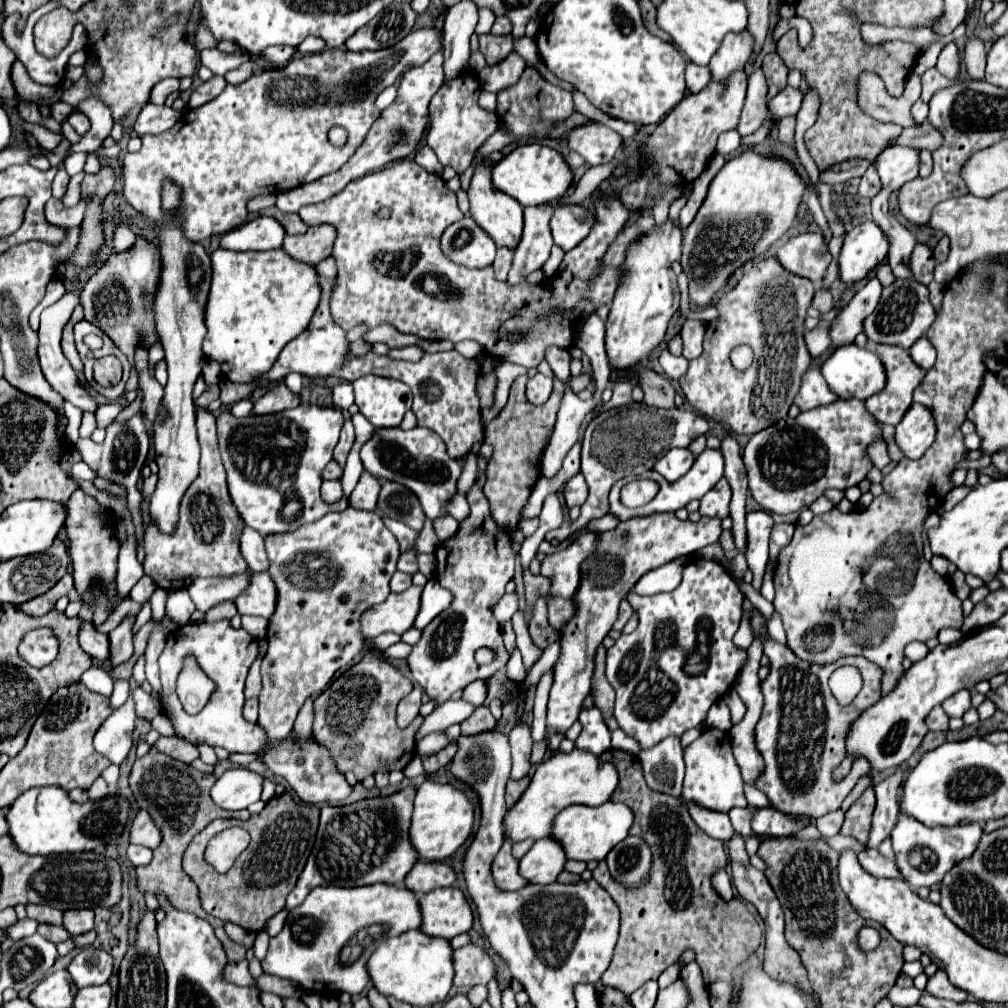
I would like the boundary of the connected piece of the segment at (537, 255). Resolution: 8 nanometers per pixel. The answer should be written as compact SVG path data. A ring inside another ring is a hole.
M545 205L525 207L525 225L519 245L515 247L513 265L509 271L509 283L519 283L527 279L529 273L543 267L549 259L549 251L553 247L553 237L549 229L549 221L553 217L553 209Z

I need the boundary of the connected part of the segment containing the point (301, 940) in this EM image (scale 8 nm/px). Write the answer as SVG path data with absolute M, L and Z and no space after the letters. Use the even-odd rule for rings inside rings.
M375 883L365 887L335 887L335 885L315 887L307 899L289 913L283 931L277 937L271 937L267 957L261 961L263 971L295 979L305 991L323 993L341 993L347 991L357 995L369 983L367 961L377 945L393 933L405 933L409 929L419 929L421 925L421 907L419 899L411 889ZM367 889L379 891L385 897L381 909L373 907L373 895Z

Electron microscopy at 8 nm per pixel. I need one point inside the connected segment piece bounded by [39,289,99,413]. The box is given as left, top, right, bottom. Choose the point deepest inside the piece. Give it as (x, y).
(56, 368)

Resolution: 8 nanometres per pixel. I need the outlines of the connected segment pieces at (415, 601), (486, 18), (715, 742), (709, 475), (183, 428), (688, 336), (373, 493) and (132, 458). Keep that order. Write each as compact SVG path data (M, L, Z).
M411 585L407 591L403 591L403 593L391 593L383 603L369 607L363 613L363 617L361 617L361 631L365 633L365 637L377 637L377 635L387 633L387 631L403 635L405 631L409 631L413 627L413 623L415 623L417 613L419 613L421 593L423 593L421 585Z
M479 9L479 25L477 25L477 33L489 33L491 25L495 21L495 15L491 9Z
M705 729L703 735L685 747L685 781L683 781L683 797L687 801L697 803L699 807L729 813L733 807L747 807L743 795L743 779L739 765L731 751L731 737L719 729Z
M705 449L705 451L695 459L693 467L691 467L681 479L677 479L677 481L673 481L673 483L665 481L657 471L647 471L647 473L643 473L643 475L639 475L639 477L647 477L647 479L657 481L661 489L659 489L657 497L655 497L653 501L649 501L647 505L637 507L637 509L625 509L623 505L619 505L619 491L621 491L623 485L627 485L631 479L637 479L637 477L625 477L625 479L617 481L617 483L611 487L611 493L609 493L609 513L615 515L619 521L631 521L631 519L635 519L635 517L647 517L647 515L653 515L653 513L677 511L677 509L681 509L681 507L685 507L689 501L701 499L701 497L703 497L709 489L713 489L713 485L723 477L723 455L721 455L719 449Z
M161 225L161 285L157 289L155 305L155 325L161 335L165 363L169 371L169 381L165 385L165 395L161 407L167 411L165 421L153 425L155 441L155 461L159 465L159 483L151 497L151 517L157 521L159 529L171 533L177 525L177 507L181 493L191 485L199 473L199 443L195 431L195 403L193 385L201 373L203 351L201 343L207 333L205 307L211 287L211 259L199 243L191 243L183 237L179 227Z
M685 319L679 329L679 337L683 339L683 357L685 359L697 359L701 355L701 343L705 335L705 321L699 319Z
M361 473L361 479L359 479L357 487L353 489L353 493L349 497L349 503L353 507L357 507L357 509L373 511L375 509L375 503L377 503L379 487L381 487L381 481L379 479L375 479L369 473Z
M139 411L139 413L135 413L129 421L117 421L117 419L113 419L113 421L107 425L105 431L107 431L107 437L105 437L105 441L103 441L101 445L77 445L77 449L79 449L79 453L83 455L83 461L85 461L93 471L97 471L99 477L117 481L117 483L121 483L121 485L127 487L127 493L129 493L129 511L131 511L133 525L135 525L137 561L143 563L143 559L145 559L143 515L141 515L143 495L141 495L137 483L139 483L141 467L143 467L145 457L147 457L147 451L149 451L149 433L147 433L147 429L145 429L145 415L143 415L143 411Z

